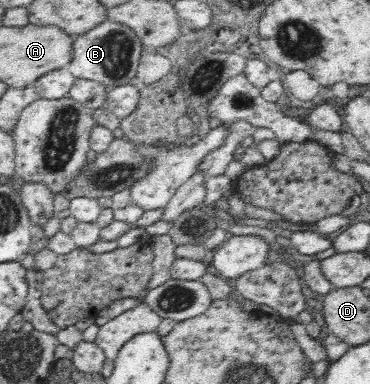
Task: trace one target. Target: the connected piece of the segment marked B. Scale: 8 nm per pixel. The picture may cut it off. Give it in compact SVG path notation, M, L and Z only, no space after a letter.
M106 21L88 31L88 33L75 36L74 57L67 66L75 78L94 80L109 88L120 87L130 83L131 79L137 77L137 67L143 52L142 40L133 29L122 23Z

